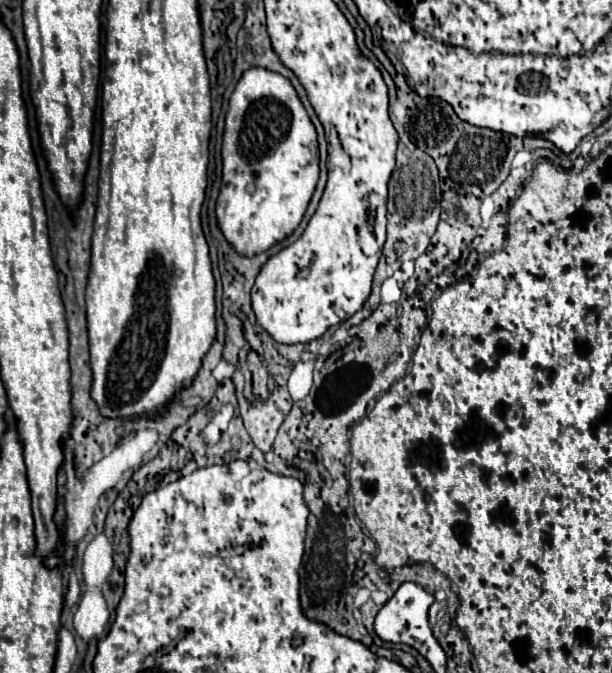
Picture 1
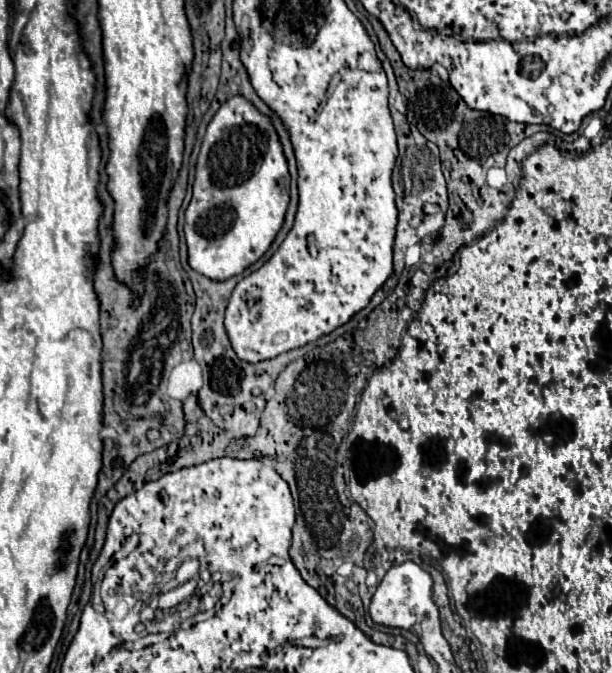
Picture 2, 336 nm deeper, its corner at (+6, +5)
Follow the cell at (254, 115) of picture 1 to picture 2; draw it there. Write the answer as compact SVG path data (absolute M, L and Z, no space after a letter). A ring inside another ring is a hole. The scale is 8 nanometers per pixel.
M243 95L229 97L207 125L207 133L203 137L201 153L197 159L193 199L185 211L185 239L189 247L189 265L201 275L219 281L243 273L271 247L273 239L277 237L285 219L285 211L289 207L289 193L291 175L273 121Z

